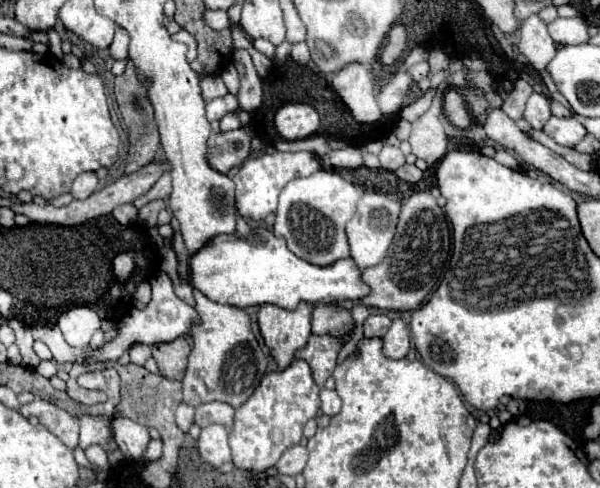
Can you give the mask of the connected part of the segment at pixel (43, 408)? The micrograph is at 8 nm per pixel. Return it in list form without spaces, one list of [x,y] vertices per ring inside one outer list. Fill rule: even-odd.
[[[35,399],[33,403],[27,403],[19,409],[25,417],[37,417],[41,425],[45,425],[53,435],[57,435],[67,447],[75,449],[77,447],[77,439],[79,439],[79,423],[75,417],[71,417],[65,409],[43,401],[43,399]]]

